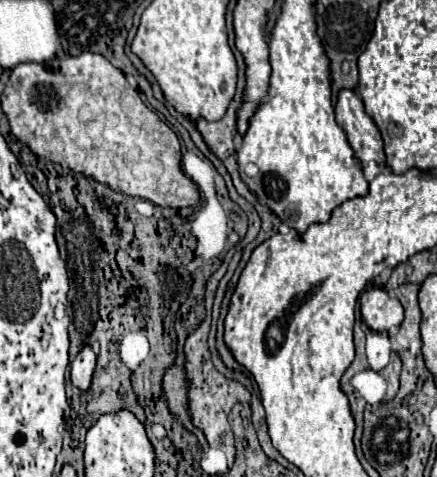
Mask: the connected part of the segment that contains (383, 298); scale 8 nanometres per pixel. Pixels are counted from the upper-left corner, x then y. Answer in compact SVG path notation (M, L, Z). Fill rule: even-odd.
M382 287L364 291L360 297L360 313L368 329L376 333L388 333L390 329L398 327L404 317L400 301L388 297Z

